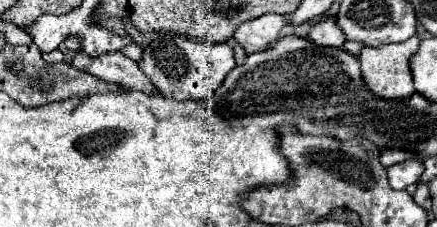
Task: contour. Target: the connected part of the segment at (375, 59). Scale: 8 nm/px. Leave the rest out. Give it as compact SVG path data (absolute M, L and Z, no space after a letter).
M415 34L413 38L401 42L401 44L387 44L379 50L361 50L359 62L361 62L361 74L367 82L367 86L381 98L407 98L415 92L409 58L417 52L421 44L421 38Z

